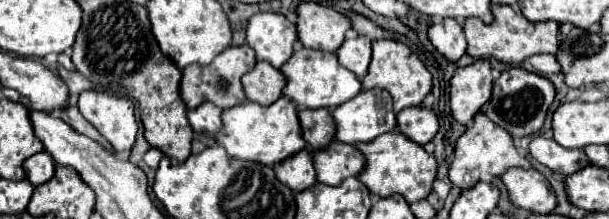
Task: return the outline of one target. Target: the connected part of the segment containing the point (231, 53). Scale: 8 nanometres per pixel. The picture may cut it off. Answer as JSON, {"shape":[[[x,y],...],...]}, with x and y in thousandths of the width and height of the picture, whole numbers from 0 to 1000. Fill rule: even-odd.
{"shape":[[[406,205],[396,215],[373,215],[360,260],[350,269],[343,297],[310,297],[300,315],[300,352],[294,379],[294,434],[304,461],[307,498],[320,498],[327,470],[353,470],[363,498],[386,489],[392,470],[402,470],[402,425],[396,397],[396,352],[419,306],[419,233],[412,233]]]}

